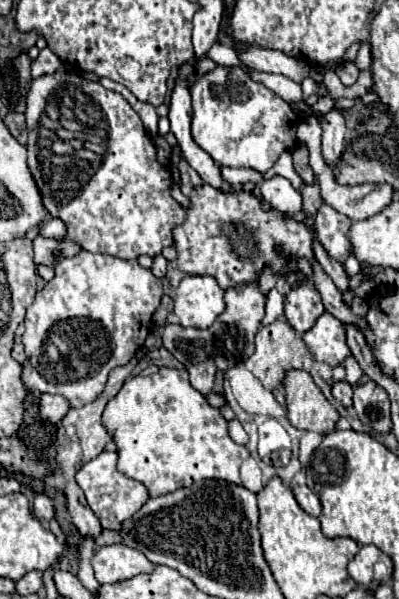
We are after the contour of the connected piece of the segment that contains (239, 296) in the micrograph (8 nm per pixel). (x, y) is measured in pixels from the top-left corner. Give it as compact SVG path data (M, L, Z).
M258 279L252 283L240 283L230 287L224 293L226 309L224 313L214 321L212 327L198 331L198 329L184 329L176 321L166 325L162 341L164 347L174 355L174 357L186 357L186 367L190 373L190 383L196 391L202 395L212 393L214 385L214 373L218 367L228 367L222 357L240 357L240 355L252 355L254 349L254 335L260 327L260 321L264 317L264 305L266 305L266 295L260 291Z

